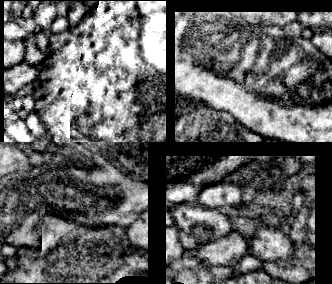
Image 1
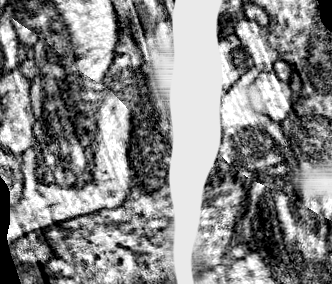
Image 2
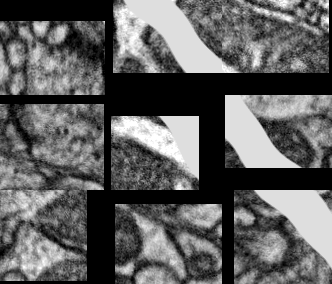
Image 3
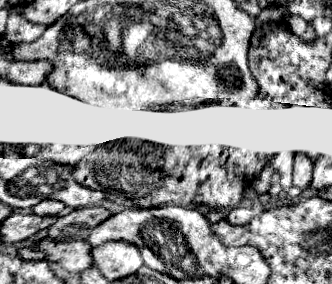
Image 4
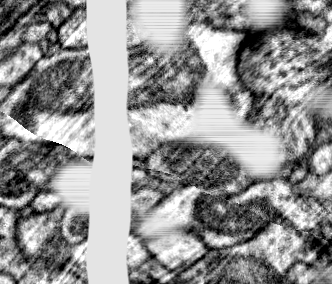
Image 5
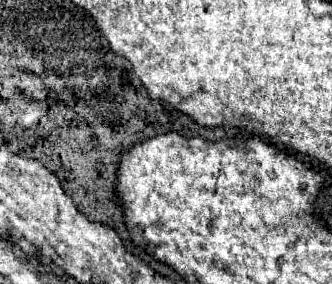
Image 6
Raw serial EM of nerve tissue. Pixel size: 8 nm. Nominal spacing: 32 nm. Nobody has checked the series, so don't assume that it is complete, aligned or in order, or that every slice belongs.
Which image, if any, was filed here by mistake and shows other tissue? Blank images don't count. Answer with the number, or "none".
6

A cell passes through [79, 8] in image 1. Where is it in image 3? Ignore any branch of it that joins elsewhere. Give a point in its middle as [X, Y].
[58, 35]

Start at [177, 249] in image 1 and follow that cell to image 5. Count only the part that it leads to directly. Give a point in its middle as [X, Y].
[174, 251]

